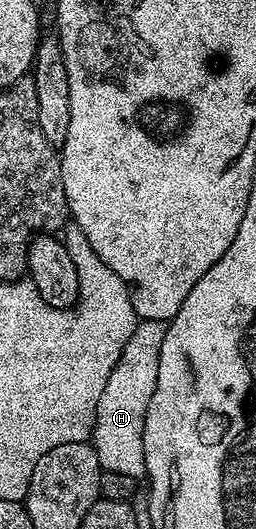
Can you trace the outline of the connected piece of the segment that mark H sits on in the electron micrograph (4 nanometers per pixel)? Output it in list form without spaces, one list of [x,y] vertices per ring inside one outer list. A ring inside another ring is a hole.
[[[145,319],[136,322],[133,337],[125,341],[125,349],[105,381],[101,401],[97,401],[97,417],[89,440],[97,453],[97,461],[104,471],[121,473],[136,481],[147,473],[143,434],[145,433],[145,413],[149,401],[153,401],[153,389],[157,389],[157,365],[161,357],[161,341],[165,341],[167,323],[162,319]]]

